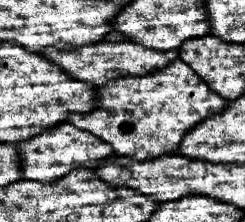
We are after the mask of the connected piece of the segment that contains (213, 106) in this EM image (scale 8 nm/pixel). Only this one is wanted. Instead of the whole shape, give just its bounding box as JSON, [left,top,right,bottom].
[69,58,229,162]

